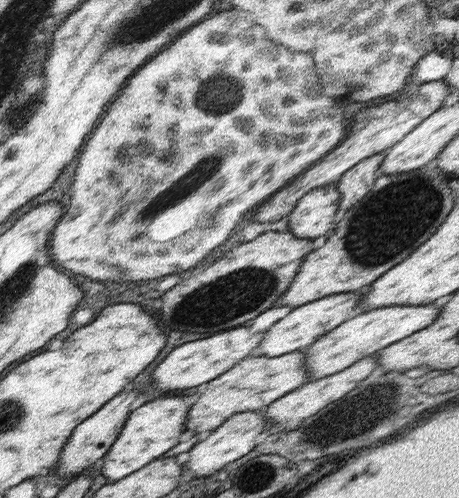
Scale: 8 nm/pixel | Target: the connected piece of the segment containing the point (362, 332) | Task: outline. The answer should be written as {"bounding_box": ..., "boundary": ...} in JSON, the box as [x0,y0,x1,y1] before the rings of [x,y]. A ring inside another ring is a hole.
{"bounding_box":[305,305,440,380],"boundary":[[[398,305],[384,308],[375,308],[364,312],[351,320],[345,320],[342,325],[330,330],[316,343],[312,343],[305,351],[305,367],[308,379],[318,380],[332,376],[352,366],[361,358],[380,351],[388,345],[412,336],[414,332],[428,328],[437,319],[440,308],[426,305]]]}

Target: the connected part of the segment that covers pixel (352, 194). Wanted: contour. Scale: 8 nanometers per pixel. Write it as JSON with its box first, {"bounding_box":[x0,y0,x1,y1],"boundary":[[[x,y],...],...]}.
{"bounding_box":[337,151,387,219],"boundary":[[[387,151],[374,153],[366,160],[357,162],[350,167],[338,180],[341,199],[337,208],[338,219],[356,204],[372,188],[377,179],[377,168],[384,160]]]}

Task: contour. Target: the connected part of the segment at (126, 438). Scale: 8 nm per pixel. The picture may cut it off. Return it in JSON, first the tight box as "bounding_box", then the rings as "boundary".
{"bounding_box":[101,396,189,482],"boundary":[[[170,396],[170,398],[156,398],[140,406],[138,410],[134,410],[128,416],[128,422],[124,426],[124,436],[120,434],[120,438],[114,442],[114,446],[106,454],[101,473],[110,482],[116,482],[174,448],[179,444],[180,436],[186,430],[189,407],[184,401],[184,396]]]}

